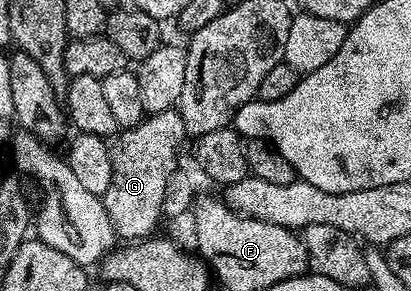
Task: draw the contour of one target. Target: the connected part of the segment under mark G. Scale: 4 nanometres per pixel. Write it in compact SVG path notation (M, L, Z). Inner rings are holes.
M176 109L164 110L163 112L159 112L158 114L150 114L148 116L142 117L141 122L139 124L135 124L134 126L130 126L128 128L122 129L120 133L116 135L112 139L111 142L111 168L113 171L111 172L111 188L107 188L107 192L103 196L103 201L105 207L107 208L107 216L111 220L111 224L113 225L114 235L118 239L121 240L144 240L150 235L154 233L153 230L157 226L157 221L162 221L163 215L161 212L161 208L163 206L163 195L165 193L165 189L167 188L167 180L171 180L171 176L175 171L179 169L179 162L177 162L177 149L181 146L181 141L186 141L187 135L185 133L185 125L183 124L183 120L181 119L180 113Z

